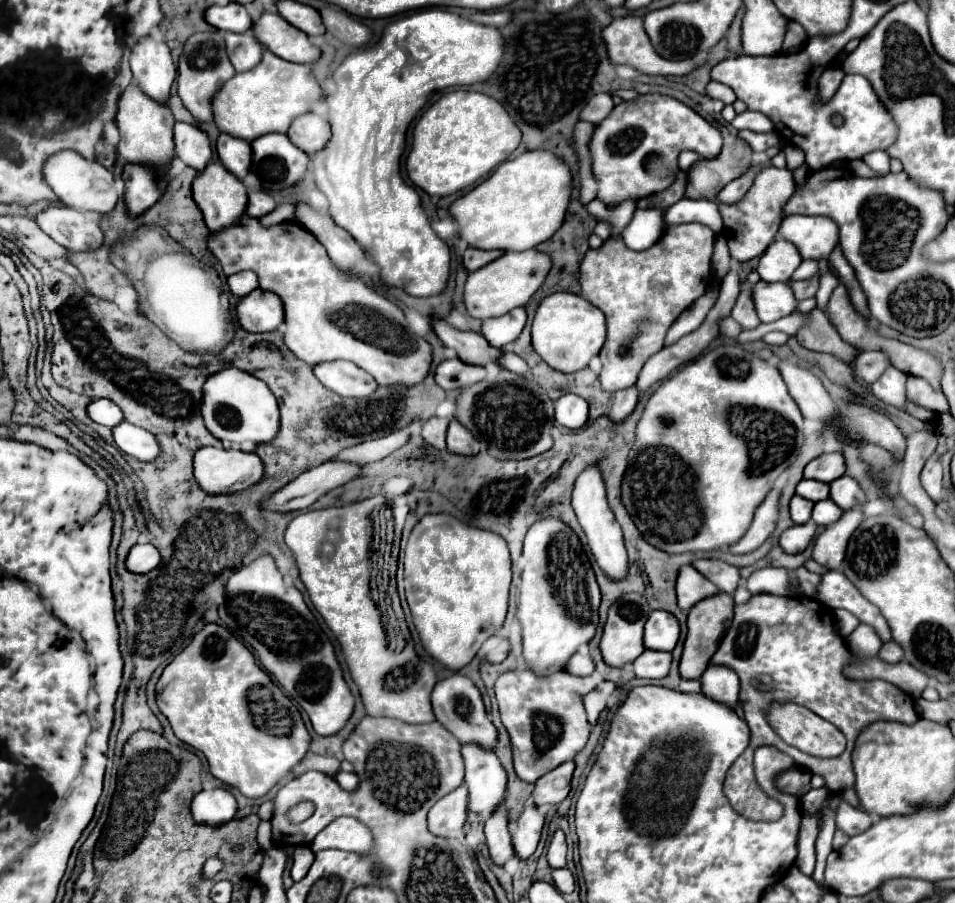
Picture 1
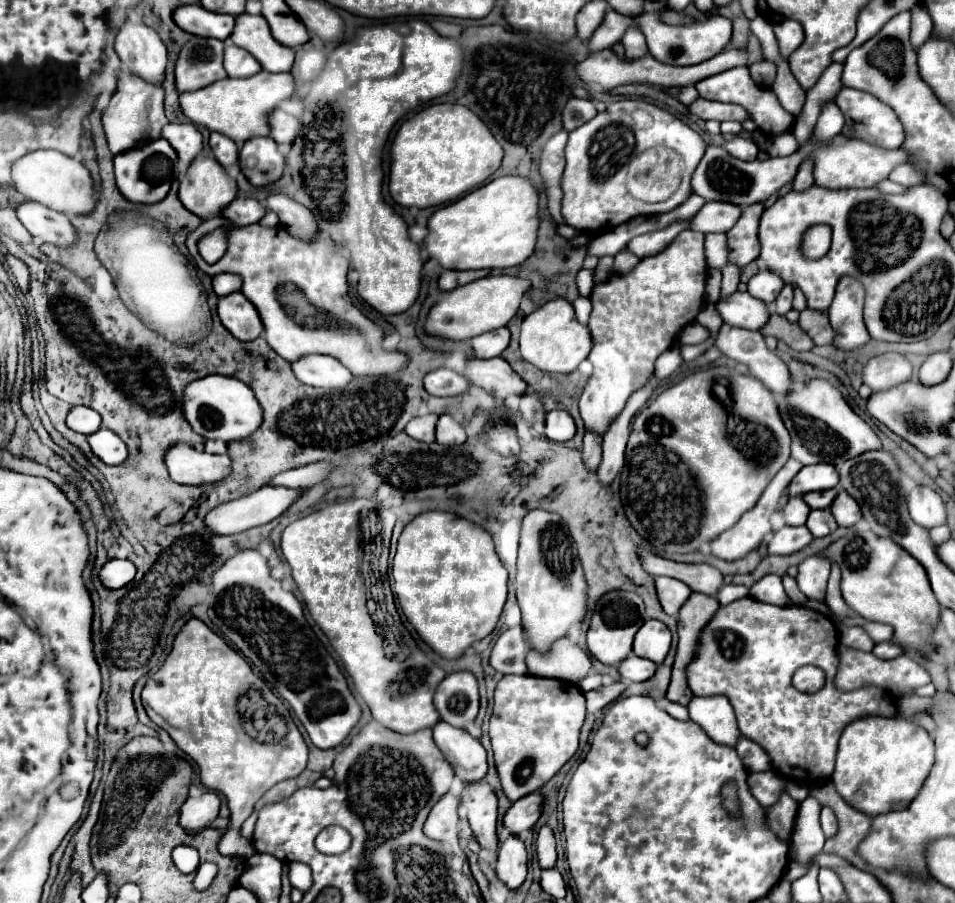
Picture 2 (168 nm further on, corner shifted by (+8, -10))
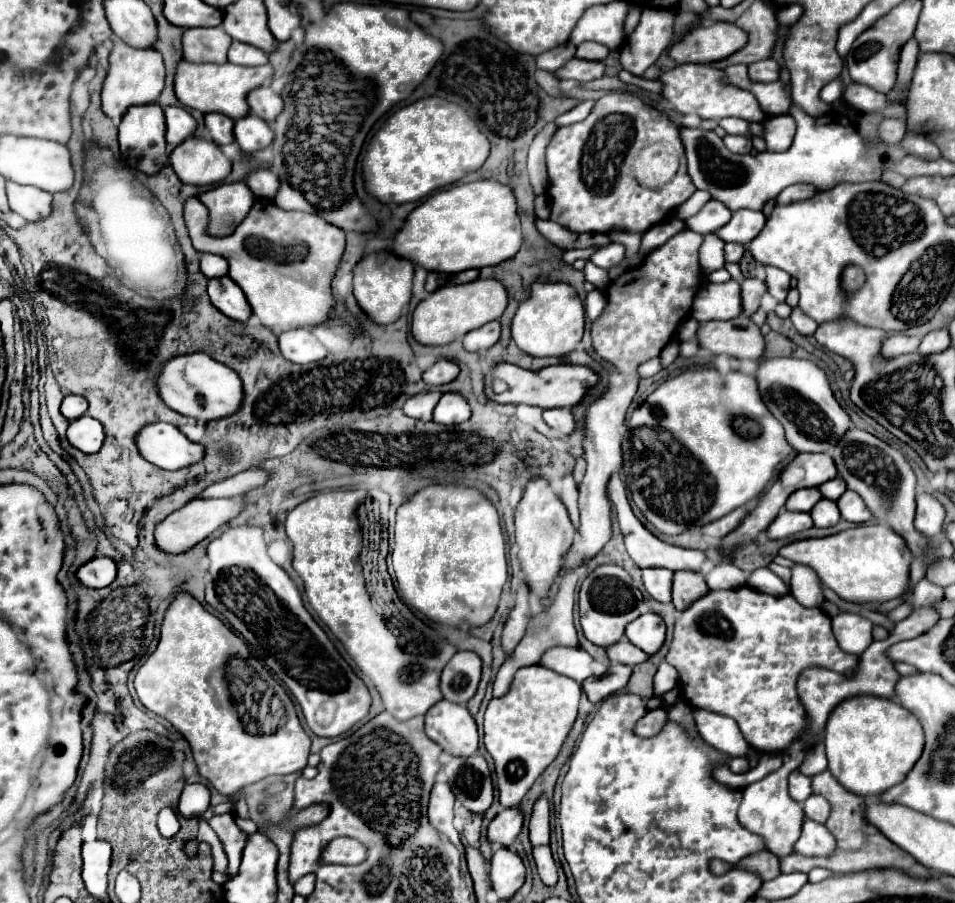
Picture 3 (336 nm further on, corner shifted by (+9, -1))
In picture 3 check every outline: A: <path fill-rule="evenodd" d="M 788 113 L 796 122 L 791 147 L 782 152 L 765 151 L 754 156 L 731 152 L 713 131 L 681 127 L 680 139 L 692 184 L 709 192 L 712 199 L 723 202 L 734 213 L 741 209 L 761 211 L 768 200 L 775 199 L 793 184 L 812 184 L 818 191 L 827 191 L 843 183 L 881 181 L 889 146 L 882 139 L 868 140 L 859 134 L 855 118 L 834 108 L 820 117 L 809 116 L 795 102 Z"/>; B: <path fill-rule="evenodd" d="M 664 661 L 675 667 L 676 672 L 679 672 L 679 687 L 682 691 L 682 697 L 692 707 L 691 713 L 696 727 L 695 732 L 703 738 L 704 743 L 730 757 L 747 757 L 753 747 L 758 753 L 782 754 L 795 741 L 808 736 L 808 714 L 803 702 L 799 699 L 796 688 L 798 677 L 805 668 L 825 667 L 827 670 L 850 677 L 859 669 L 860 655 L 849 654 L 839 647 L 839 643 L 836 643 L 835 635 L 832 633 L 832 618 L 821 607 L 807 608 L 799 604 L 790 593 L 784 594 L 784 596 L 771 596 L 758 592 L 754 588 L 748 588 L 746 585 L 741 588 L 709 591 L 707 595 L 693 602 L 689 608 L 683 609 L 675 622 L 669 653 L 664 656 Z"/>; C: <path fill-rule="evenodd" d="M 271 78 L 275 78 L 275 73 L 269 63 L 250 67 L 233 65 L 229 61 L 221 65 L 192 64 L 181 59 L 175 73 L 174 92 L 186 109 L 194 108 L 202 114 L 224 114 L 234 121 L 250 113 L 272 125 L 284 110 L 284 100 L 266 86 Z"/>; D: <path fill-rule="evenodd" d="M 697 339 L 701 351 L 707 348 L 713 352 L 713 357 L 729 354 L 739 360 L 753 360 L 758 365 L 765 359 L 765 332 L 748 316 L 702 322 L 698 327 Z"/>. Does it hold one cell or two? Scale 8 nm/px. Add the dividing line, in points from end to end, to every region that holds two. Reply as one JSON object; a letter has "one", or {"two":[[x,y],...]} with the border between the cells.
{"A":"one","B":{"two":[[692,707],[717,711],[720,714],[729,716],[738,726],[743,738],[752,747]]},"C":{"two":[[265,85],[255,87],[247,94],[246,102],[250,112]]},"D":"one"}

